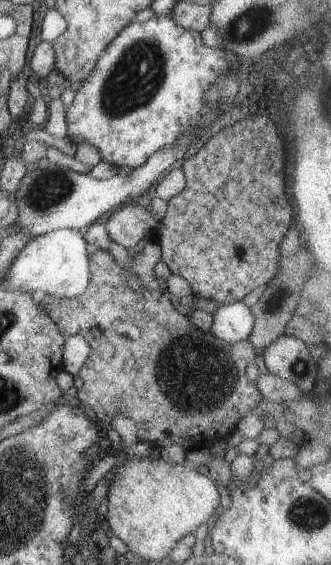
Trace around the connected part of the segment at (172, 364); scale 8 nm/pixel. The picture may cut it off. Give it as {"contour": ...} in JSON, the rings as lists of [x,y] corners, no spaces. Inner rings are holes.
{"contour":[[[148,242],[148,244],[144,244],[144,248],[140,250],[140,253],[137,256],[134,256],[134,258],[131,258],[129,261],[122,264],[113,260],[112,256],[106,252],[106,249],[98,249],[94,254],[88,256],[88,283],[86,284],[86,288],[84,288],[80,294],[76,294],[76,297],[73,298],[65,298],[45,293],[38,306],[54,322],[54,324],[56,324],[62,337],[66,338],[74,334],[79,334],[84,341],[88,343],[88,347],[90,347],[89,356],[80,368],[80,372],[78,372],[78,378],[82,380],[82,386],[80,386],[80,390],[77,390],[78,401],[80,401],[81,408],[88,411],[90,407],[94,407],[96,414],[106,420],[110,420],[114,418],[114,416],[118,416],[118,414],[129,418],[134,421],[134,424],[136,425],[139,437],[138,440],[140,440],[140,436],[142,436],[142,438],[144,438],[142,442],[150,442],[150,444],[154,444],[154,446],[159,449],[175,443],[180,445],[184,451],[195,450],[198,448],[209,448],[212,444],[218,442],[219,439],[224,440],[225,437],[235,429],[239,420],[246,414],[246,412],[250,410],[252,411],[258,402],[263,399],[260,392],[257,390],[256,382],[250,381],[245,372],[248,364],[256,358],[256,350],[250,346],[250,342],[248,342],[247,339],[234,343],[222,342],[218,340],[218,338],[214,338],[209,332],[203,332],[202,330],[195,328],[188,322],[187,317],[178,314],[172,307],[172,304],[170,304],[170,300],[166,298],[166,290],[164,290],[164,286],[162,286],[162,280],[158,280],[159,278],[156,277],[153,272],[154,266],[159,261],[161,261],[161,250],[157,242]],[[132,274],[138,275],[140,284],[142,284],[143,287],[144,295],[140,296],[139,299],[136,299],[136,296],[123,291],[124,287],[126,287],[126,279]],[[92,323],[98,330],[100,330],[100,336],[98,336],[98,338],[94,338],[94,336],[88,334],[88,330]]]}

